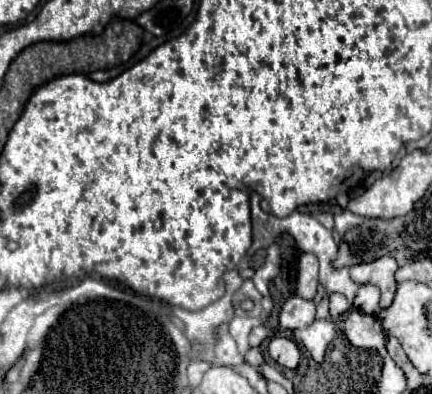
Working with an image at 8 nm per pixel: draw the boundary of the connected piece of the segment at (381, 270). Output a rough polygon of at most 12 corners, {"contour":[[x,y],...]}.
{"contour":[[393,257],[351,267],[357,285],[371,283],[381,291],[379,307],[395,297],[397,271]]}

